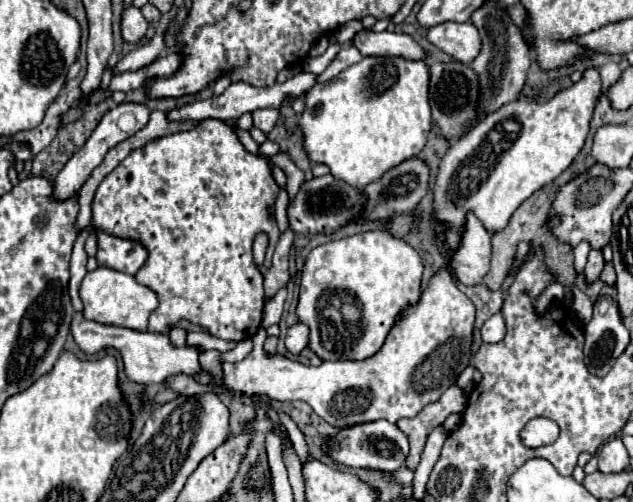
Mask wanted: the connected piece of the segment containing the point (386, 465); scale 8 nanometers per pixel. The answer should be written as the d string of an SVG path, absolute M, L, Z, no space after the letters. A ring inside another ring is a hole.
M384 420L352 426L352 430L340 430L338 436L328 438L326 444L330 446L330 456L334 462L346 464L350 468L374 468L392 472L404 466L404 460L408 456L408 436L396 424Z

